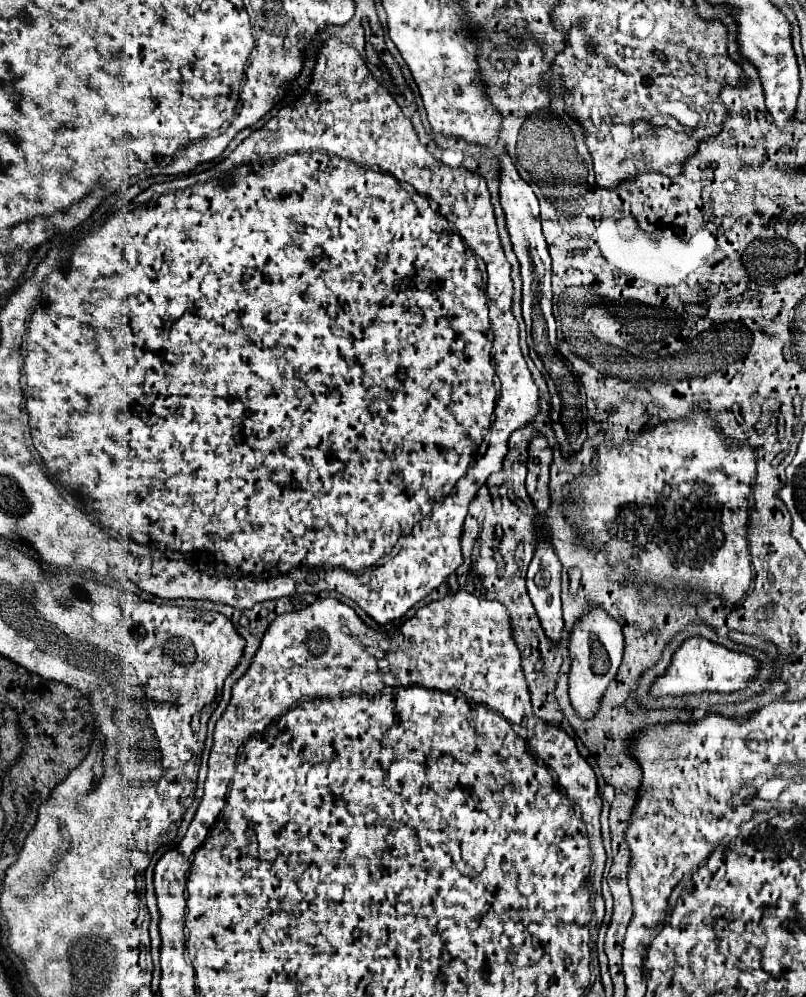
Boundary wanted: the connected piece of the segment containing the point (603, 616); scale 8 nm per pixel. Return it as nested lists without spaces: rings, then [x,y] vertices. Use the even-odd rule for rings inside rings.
[[[589,606],[589,614],[583,614],[579,622],[569,630],[569,656],[571,656],[571,684],[569,696],[575,712],[581,718],[591,718],[599,708],[601,694],[609,680],[617,674],[623,656],[623,634],[615,618],[597,606]]]

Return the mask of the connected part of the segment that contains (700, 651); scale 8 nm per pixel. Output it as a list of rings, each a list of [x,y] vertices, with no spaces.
[[[693,636],[685,640],[673,654],[673,662],[665,670],[663,676],[655,678],[649,696],[661,698],[661,696],[701,696],[705,692],[709,694],[731,694],[737,690],[747,688],[759,674],[759,662],[753,656],[733,652],[721,644],[713,644],[701,636]]]

